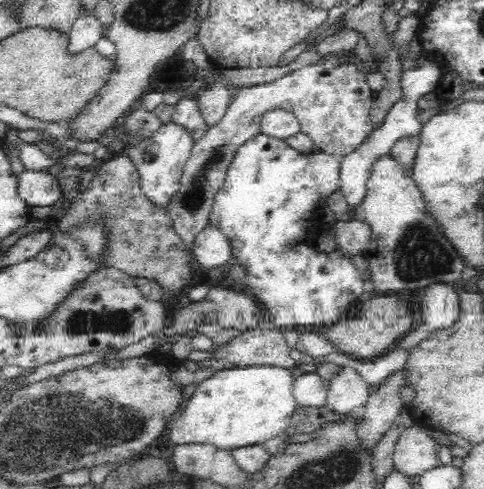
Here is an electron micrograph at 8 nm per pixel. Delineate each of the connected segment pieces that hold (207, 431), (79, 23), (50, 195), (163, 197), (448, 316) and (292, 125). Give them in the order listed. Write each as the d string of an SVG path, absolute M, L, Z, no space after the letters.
M271 366L222 369L203 381L189 398L169 436L178 445L211 445L232 451L283 435L298 404L292 394L289 368Z
M81 2L69 37L69 49L74 51L84 50L102 38L102 22L94 13L94 6L86 6L85 2Z
M24 170L19 175L18 193L29 207L54 206L63 198L58 176L51 176L45 171Z
M162 125L152 136L145 137L129 150L129 155L140 173L141 192L148 198L149 204L158 210L167 210L174 204L174 196L182 183L184 167L192 150L192 139L180 127Z
M431 284L425 288L422 302L422 320L434 330L456 323L459 316L458 293L451 284Z
M271 107L260 116L260 132L270 138L285 141L301 131L301 124L294 113L282 107Z

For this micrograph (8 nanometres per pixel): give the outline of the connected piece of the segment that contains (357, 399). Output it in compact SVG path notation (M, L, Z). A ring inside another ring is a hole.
M343 368L330 381L324 406L336 414L348 414L360 410L366 404L368 385L354 369Z

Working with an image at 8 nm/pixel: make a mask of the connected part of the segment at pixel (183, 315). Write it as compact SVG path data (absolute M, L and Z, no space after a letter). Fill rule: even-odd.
M222 286L210 288L203 300L192 301L190 305L172 310L172 312L172 320L167 321L161 329L162 333L169 337L176 334L188 337L189 332L201 331L204 325L215 326L216 323L220 324L223 329L236 329L241 333L245 333L247 330L254 329L261 320L260 311L250 297L242 294L242 292L228 290Z

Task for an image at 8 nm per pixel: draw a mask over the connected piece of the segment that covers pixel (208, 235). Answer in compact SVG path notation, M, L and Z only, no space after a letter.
M207 226L195 239L191 254L202 272L214 270L230 260L230 246L218 230Z

